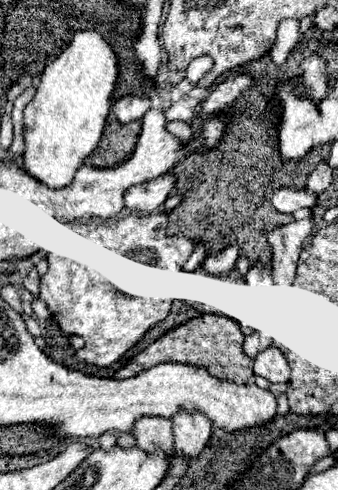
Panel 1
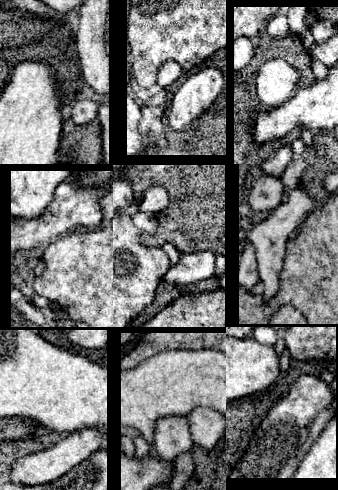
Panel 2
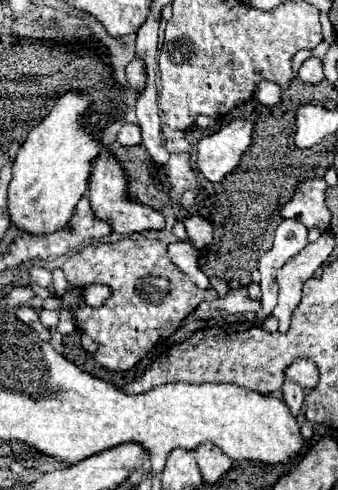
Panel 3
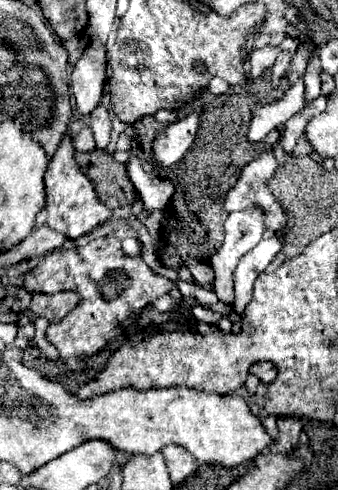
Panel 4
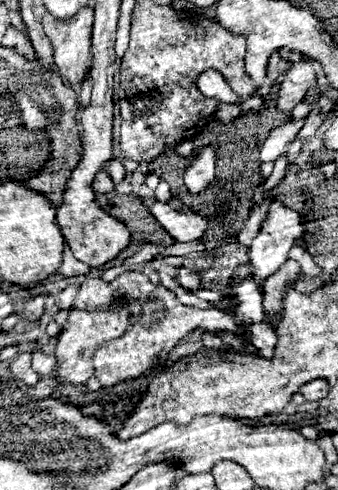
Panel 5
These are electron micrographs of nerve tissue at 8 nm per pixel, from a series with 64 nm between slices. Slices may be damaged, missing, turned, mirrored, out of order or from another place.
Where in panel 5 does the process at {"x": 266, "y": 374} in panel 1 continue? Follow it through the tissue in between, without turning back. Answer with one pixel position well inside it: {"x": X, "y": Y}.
{"x": 314, "y": 391}

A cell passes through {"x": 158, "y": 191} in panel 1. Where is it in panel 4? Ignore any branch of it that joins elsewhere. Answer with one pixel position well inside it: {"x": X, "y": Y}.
{"x": 70, "y": 204}

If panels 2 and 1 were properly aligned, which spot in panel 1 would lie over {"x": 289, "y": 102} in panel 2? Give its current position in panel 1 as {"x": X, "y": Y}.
{"x": 327, "y": 101}

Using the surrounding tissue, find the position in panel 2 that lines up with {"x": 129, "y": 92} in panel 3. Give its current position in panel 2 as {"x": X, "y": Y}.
{"x": 78, "y": 70}

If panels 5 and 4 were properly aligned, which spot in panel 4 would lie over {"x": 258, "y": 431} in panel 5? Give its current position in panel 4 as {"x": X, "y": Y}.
{"x": 213, "y": 416}

